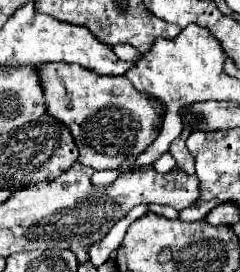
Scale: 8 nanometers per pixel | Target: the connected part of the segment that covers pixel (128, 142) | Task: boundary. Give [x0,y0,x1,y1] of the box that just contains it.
[35,62,157,170]

